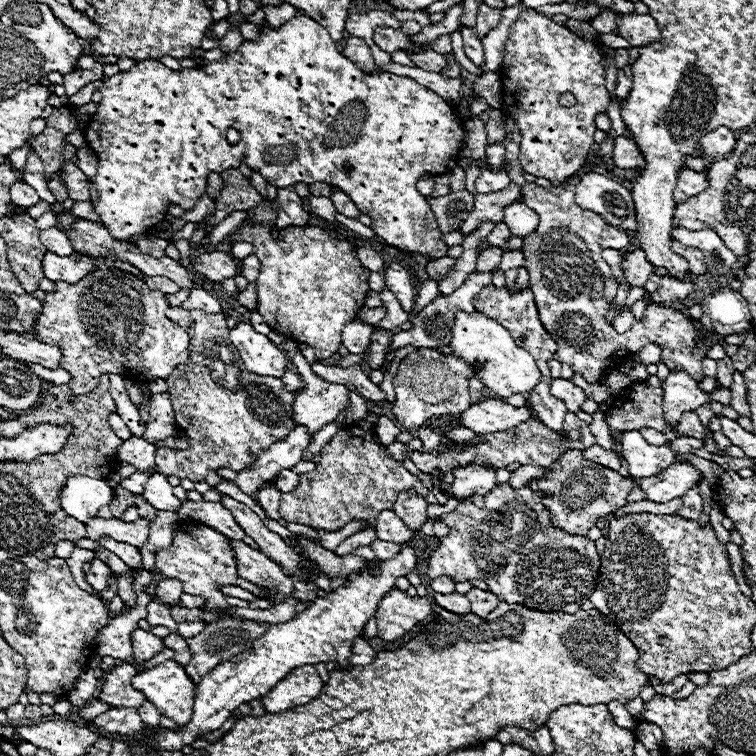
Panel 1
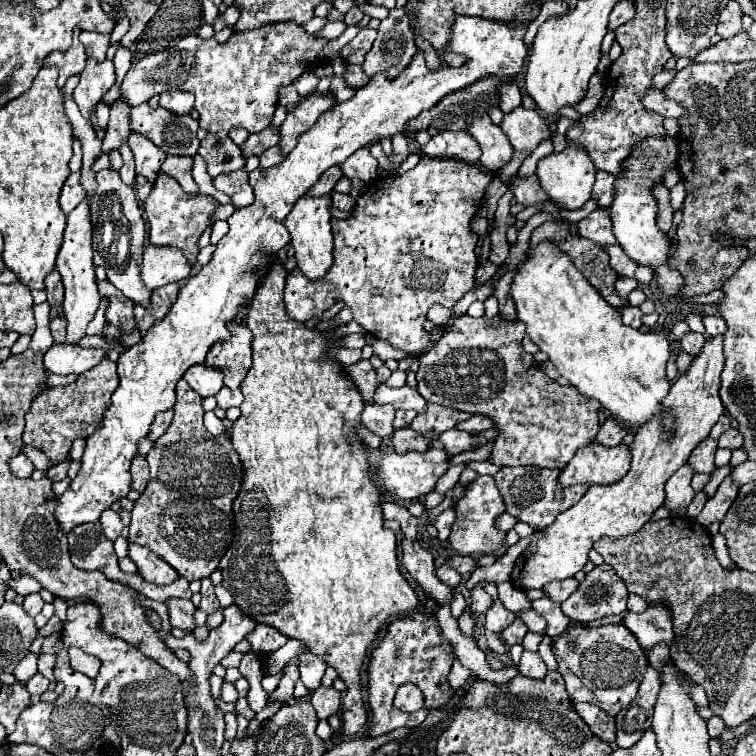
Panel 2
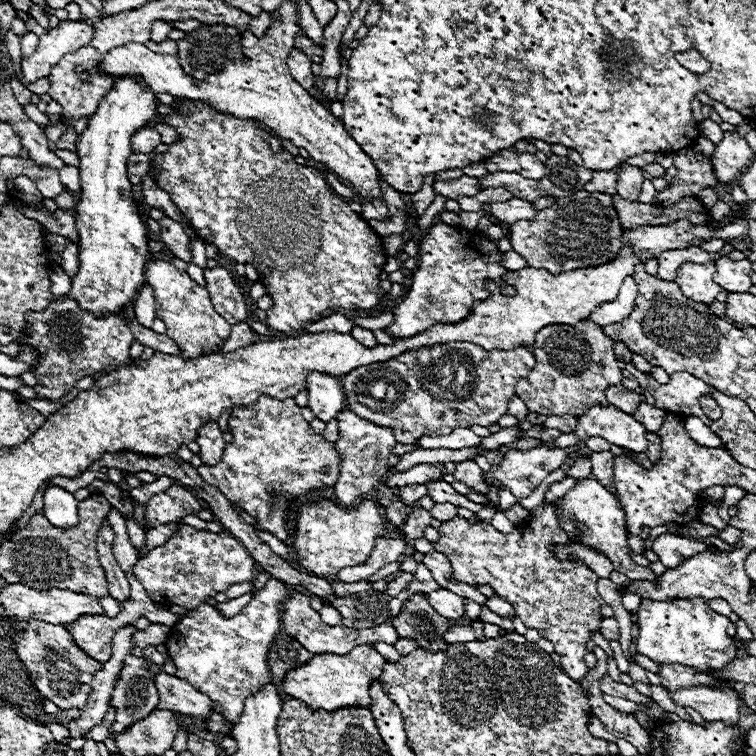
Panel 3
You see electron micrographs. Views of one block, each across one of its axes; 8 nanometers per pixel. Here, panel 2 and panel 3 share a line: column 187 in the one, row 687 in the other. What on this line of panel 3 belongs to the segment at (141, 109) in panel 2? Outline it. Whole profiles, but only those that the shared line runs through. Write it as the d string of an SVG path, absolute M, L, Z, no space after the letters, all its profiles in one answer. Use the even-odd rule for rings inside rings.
M128 654L110 698L110 706L116 710L116 720L108 728L110 736L116 738L122 730L128 730L134 722L152 714L158 702L160 698L148 662Z

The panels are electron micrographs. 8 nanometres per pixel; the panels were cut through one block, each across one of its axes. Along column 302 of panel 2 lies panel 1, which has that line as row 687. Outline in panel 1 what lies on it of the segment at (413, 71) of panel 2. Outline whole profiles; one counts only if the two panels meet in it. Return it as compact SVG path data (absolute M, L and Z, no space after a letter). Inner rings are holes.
M174 660L144 670L130 682L136 690L142 690L146 700L150 700L162 716L174 720L180 726L190 722L192 696L196 686L186 676L184 668L178 666Z

